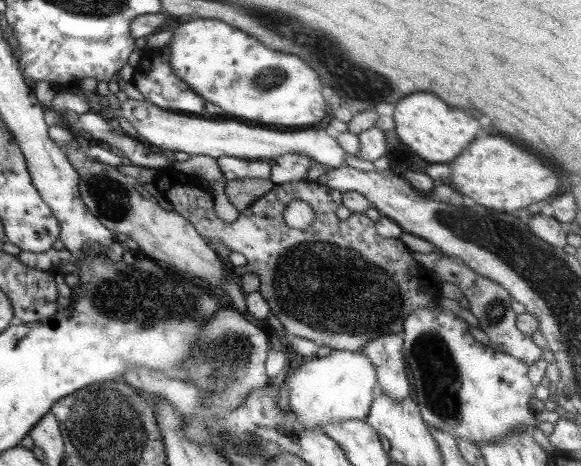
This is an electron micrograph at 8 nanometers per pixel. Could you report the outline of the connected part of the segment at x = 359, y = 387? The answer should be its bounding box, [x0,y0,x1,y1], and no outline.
[278,350,379,431]

